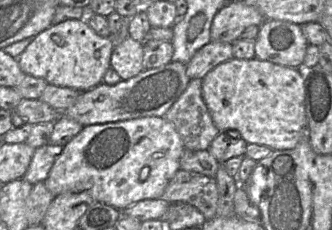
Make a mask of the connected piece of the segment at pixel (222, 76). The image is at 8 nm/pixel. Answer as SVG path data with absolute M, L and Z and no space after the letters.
M233 57L205 75L202 97L219 133L235 130L247 144L264 145L272 150L293 149L307 133L303 68L286 67L256 57Z

